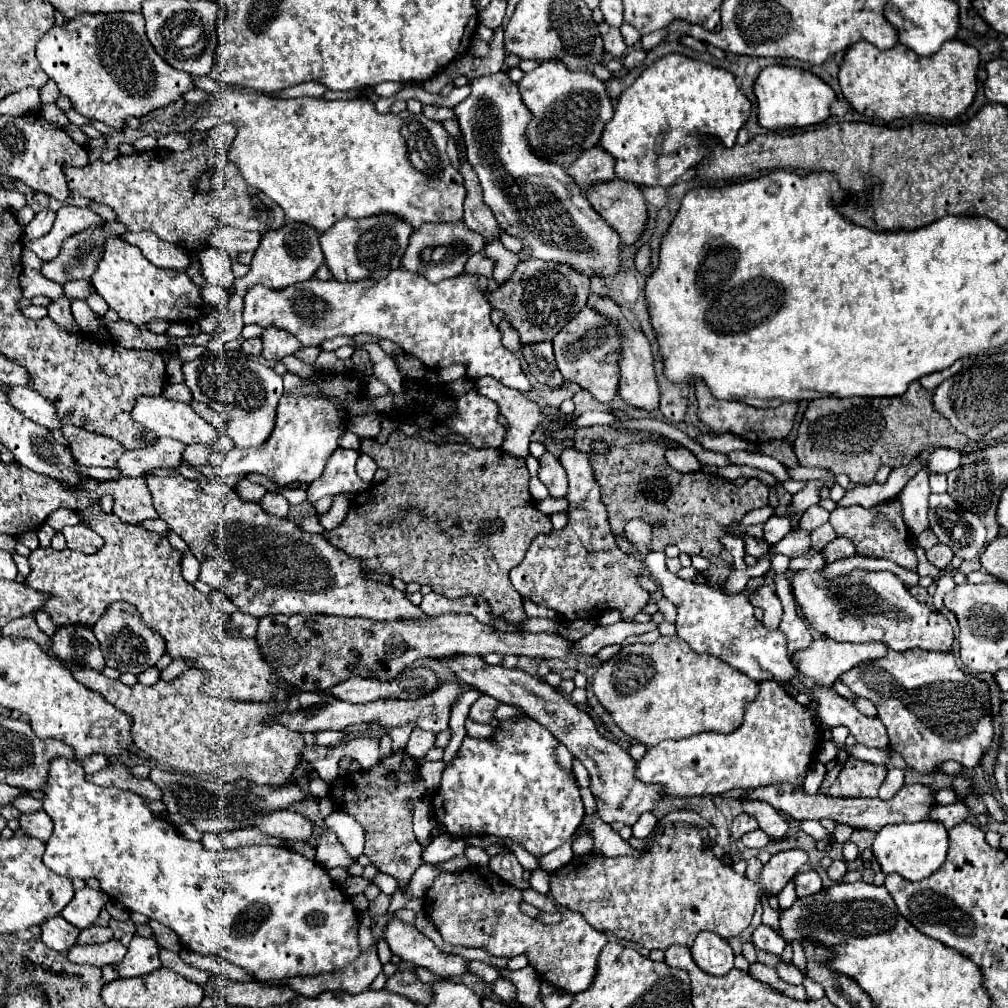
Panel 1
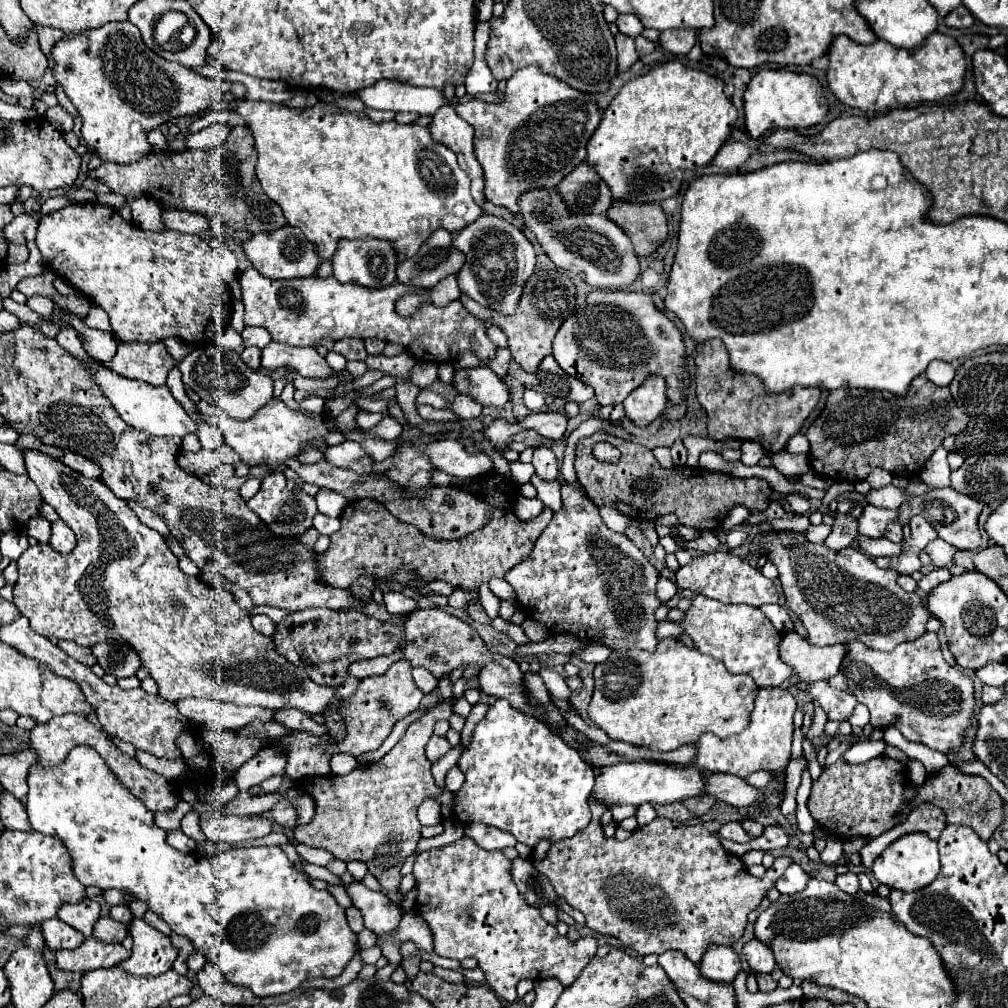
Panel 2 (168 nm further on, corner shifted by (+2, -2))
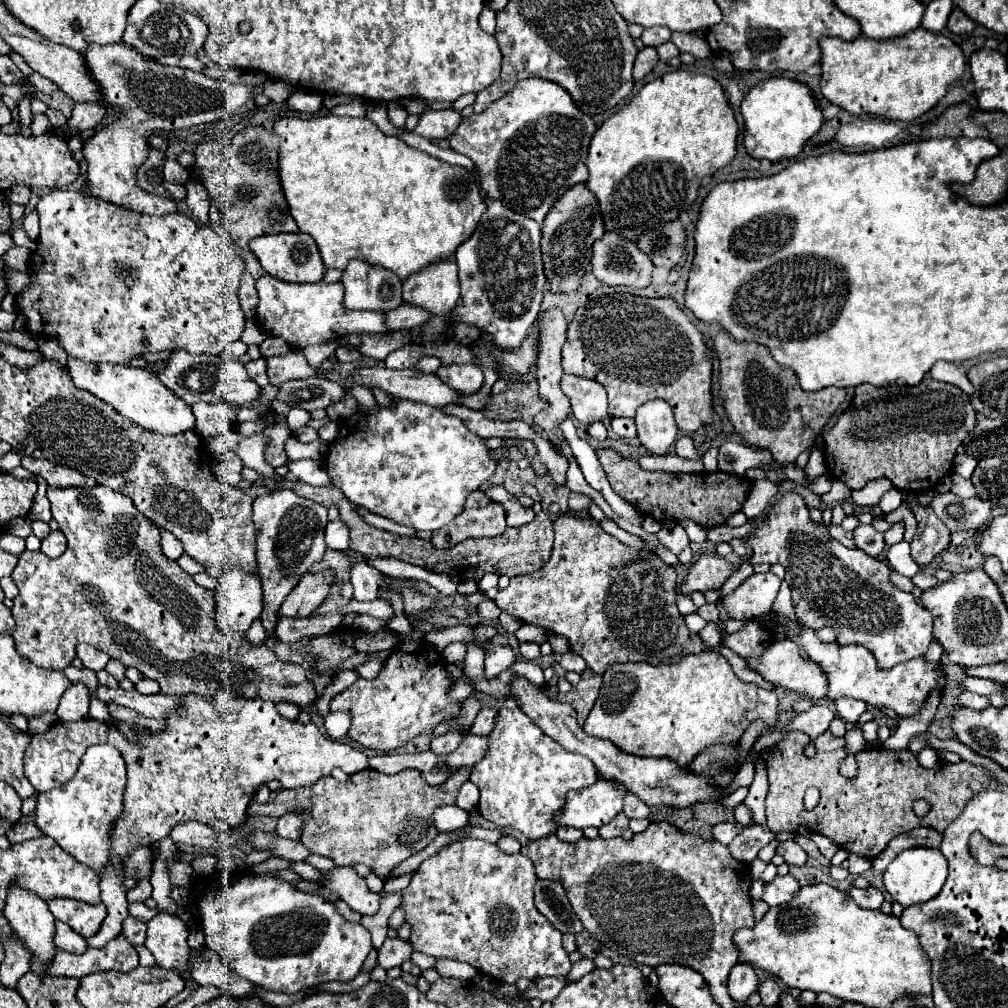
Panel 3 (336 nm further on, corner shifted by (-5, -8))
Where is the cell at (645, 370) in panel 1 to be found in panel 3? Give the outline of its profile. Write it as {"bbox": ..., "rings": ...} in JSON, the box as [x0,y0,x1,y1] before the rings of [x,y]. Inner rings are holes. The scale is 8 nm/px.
{"bbox":[634,400,678,456],"rings":[[[650,400],[642,410],[638,410],[638,416],[634,420],[638,426],[640,444],[650,454],[666,456],[678,436],[672,408],[664,400]]]}

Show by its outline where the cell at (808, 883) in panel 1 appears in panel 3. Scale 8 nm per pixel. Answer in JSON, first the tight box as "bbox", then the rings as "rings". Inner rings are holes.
{"bbox":[762,874,800,906],"rings":[[[792,874],[776,876],[772,882],[766,882],[764,884],[762,900],[768,906],[778,906],[778,904],[790,900],[798,890],[800,890],[800,884],[798,884],[798,880]]]}

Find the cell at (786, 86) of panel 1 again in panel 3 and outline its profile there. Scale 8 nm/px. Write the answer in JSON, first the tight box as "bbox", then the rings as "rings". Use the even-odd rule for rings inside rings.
{"bbox":[740,78,824,162],"rings":[[[768,78],[756,84],[742,100],[740,108],[744,116],[744,148],[756,160],[778,162],[782,158],[794,158],[802,152],[804,144],[820,130],[824,116],[816,104],[810,88],[790,78]]]}

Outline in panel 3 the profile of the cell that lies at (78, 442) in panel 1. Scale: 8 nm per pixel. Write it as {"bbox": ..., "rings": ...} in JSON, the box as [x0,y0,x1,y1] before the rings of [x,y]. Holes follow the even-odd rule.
{"bbox":[22,456,94,488],"rings":[[[26,456],[22,458],[22,466],[26,470],[32,470],[36,476],[44,478],[48,486],[52,488],[90,488],[94,486],[94,480],[90,480],[88,476],[82,476],[80,472],[74,472],[72,468],[62,468],[60,464],[50,464],[48,460]]]}

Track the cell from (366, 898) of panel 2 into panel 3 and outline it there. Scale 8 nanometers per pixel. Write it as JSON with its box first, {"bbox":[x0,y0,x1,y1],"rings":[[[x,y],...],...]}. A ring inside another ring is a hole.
{"bbox":[320,868,380,916],"rings":[[[334,868],[330,872],[320,872],[320,884],[332,890],[354,912],[360,912],[362,916],[376,914],[380,906],[380,894],[370,892],[364,878],[352,874],[356,874],[352,868]]]}

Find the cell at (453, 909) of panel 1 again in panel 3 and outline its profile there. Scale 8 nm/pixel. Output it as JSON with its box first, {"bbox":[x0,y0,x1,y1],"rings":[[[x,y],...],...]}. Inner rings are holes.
{"bbox":[400,838,572,984],"rings":[[[466,838],[466,840],[460,840],[458,844],[450,844],[450,848],[442,848],[438,854],[434,854],[428,860],[422,862],[422,866],[412,876],[412,882],[408,884],[408,888],[402,892],[400,906],[404,908],[404,922],[410,924],[410,928],[412,928],[412,934],[410,934],[412,948],[416,952],[422,952],[422,954],[434,956],[434,958],[452,958],[452,960],[468,962],[478,972],[492,974],[492,978],[496,982],[502,982],[502,984],[514,984],[518,978],[538,980],[538,978],[546,978],[546,976],[566,976],[570,972],[572,964],[568,960],[568,952],[562,946],[562,934],[534,906],[534,884],[536,884],[536,880],[538,880],[538,876],[536,876],[534,864],[526,856],[522,856],[522,854],[504,854],[492,842],[484,842],[484,840],[476,840],[476,838]]]}

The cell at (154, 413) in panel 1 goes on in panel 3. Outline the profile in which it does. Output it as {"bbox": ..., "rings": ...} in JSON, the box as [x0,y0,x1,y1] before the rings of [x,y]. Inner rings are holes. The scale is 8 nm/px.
{"bbox":[68,358,194,434],"rings":[[[68,358],[68,374],[76,388],[82,388],[86,392],[92,392],[106,404],[110,404],[114,410],[118,410],[124,418],[132,420],[134,424],[160,432],[160,434],[176,434],[194,430],[194,414],[188,404],[182,404],[158,378],[154,378],[154,372],[148,372],[146,368],[136,366],[124,366],[124,364],[90,364],[82,360]]]}

